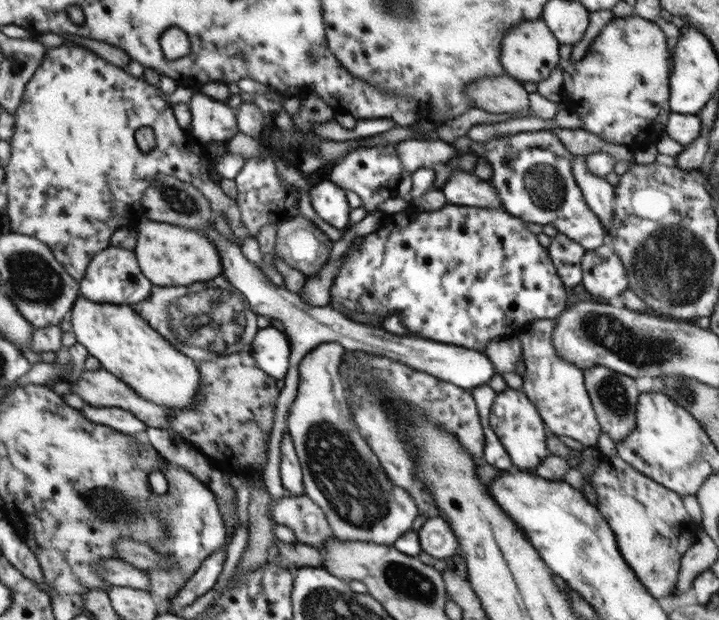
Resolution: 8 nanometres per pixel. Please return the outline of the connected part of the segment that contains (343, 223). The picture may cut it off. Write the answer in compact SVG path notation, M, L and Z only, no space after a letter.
M319 175L313 179L309 197L320 218L336 229L348 228L351 208L348 206L346 191L343 188L324 175Z

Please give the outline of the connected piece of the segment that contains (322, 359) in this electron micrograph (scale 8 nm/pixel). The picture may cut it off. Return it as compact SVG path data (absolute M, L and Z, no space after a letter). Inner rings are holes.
M325 342L313 348L298 366L297 395L290 407L287 430L291 434L303 472L305 494L318 506L330 523L336 539L342 541L366 541L382 545L393 545L402 534L410 531L416 520L418 505L407 493L389 479L378 457L367 440L358 432L357 424L348 409L348 390L338 372L340 359L346 349L339 342Z

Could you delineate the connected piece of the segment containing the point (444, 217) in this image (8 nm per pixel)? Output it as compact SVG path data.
M444 205L441 209L438 209L437 211L418 211L418 216L409 216L408 218L404 217L402 214L396 215L389 215L386 214L384 218L381 220L381 223L378 224L378 229L370 234L366 234L362 236L361 242L358 245L357 248L353 247L354 242L352 242L352 250L350 250L350 254L348 256L344 257L342 256L342 264L339 267L338 274L336 275L336 279L334 279L334 283L332 287L330 288L330 306L334 308L334 310L338 310L338 312L341 312L340 309L344 308L344 310L350 312L364 312L364 314L376 314L378 316L384 317L390 317L390 316L397 316L404 325L404 328L407 328L412 336L435 340L439 343L444 344L455 344L459 347L474 349L475 351L484 351L486 350L486 345L492 340L496 340L498 338L510 338L517 336L524 328L526 328L526 325L529 324L529 322L540 320L540 319L556 319L557 316L564 311L567 308L566 300L566 290L565 290L565 284L562 282L562 279L560 276L558 276L556 268L554 267L554 264L552 263L552 260L550 259L550 254L547 251L546 248L542 247L540 245L540 242L538 241L538 238L536 234L530 232L530 230L527 229L526 222L518 217L512 216L510 213L501 210L494 210L493 208L478 208L476 206L466 206L466 205Z

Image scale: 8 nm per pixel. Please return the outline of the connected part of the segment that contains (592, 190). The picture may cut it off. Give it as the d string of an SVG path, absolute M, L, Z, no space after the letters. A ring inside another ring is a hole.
M575 155L571 160L571 168L586 204L602 221L605 234L611 234L614 218L614 186L610 185L606 178L596 176L589 169L584 155Z

